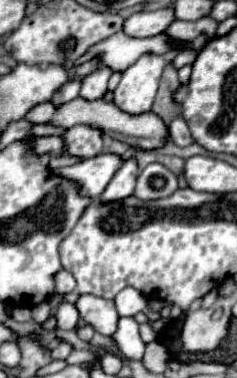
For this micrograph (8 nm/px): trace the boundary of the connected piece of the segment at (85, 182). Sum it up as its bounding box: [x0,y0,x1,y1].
[55,153,123,197]

